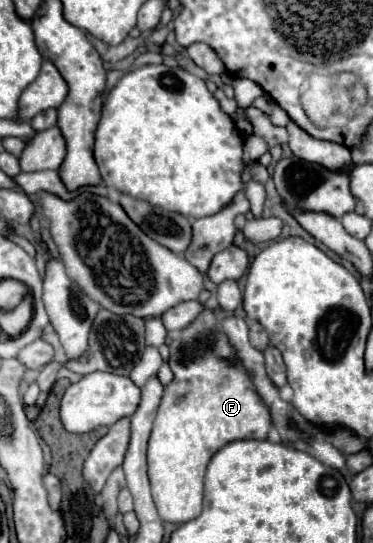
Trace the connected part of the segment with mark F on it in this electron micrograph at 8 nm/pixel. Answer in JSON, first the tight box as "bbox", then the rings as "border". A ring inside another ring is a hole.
{"bbox":[147,308,271,524],"border":[[[203,308],[203,312],[195,318],[195,322],[193,322],[191,326],[183,328],[183,330],[175,336],[175,340],[169,344],[169,352],[171,352],[171,356],[169,356],[167,364],[169,364],[169,368],[171,368],[171,372],[173,372],[173,380],[165,386],[165,392],[163,392],[163,398],[161,398],[161,404],[159,404],[157,418],[155,418],[155,422],[153,422],[153,432],[151,432],[149,450],[147,450],[147,464],[149,464],[151,494],[153,494],[153,502],[155,502],[157,510],[159,510],[159,516],[161,516],[165,522],[183,524],[183,522],[193,520],[193,518],[197,518],[197,516],[201,514],[203,476],[205,476],[205,468],[207,468],[207,462],[211,460],[211,456],[213,456],[219,448],[223,448],[225,444],[229,444],[229,442],[233,442],[233,440],[245,440],[245,438],[247,438],[247,440],[263,440],[263,438],[267,438],[267,432],[269,432],[269,428],[271,428],[271,416],[269,416],[269,408],[265,406],[265,402],[261,400],[261,396],[259,396],[257,390],[253,388],[253,376],[251,376],[251,372],[247,372],[247,370],[243,368],[241,362],[239,362],[239,366],[231,366],[231,362],[227,362],[227,358],[231,358],[231,354],[235,354],[235,358],[237,358],[237,352],[235,352],[235,348],[231,346],[231,342],[229,342],[227,334],[225,334],[225,330],[223,330],[223,326],[221,326],[221,320],[219,320],[219,316],[217,316],[215,310]]]}

